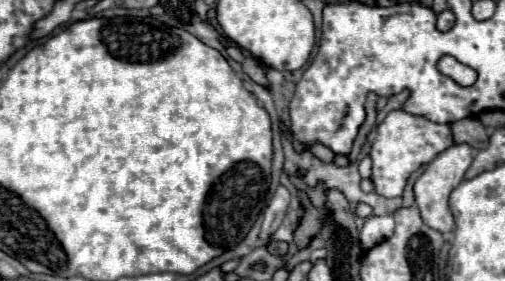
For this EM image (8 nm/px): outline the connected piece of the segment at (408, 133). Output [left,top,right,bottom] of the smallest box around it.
[370,110,454,198]

